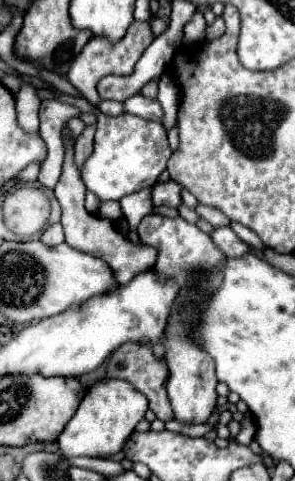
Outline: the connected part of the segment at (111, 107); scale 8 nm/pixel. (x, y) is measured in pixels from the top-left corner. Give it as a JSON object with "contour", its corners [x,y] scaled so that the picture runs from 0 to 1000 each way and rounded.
{"contour":[[[349,208],[336,216],[336,229],[363,241],[403,241],[403,237],[417,237],[417,216],[390,212],[390,208]]]}

